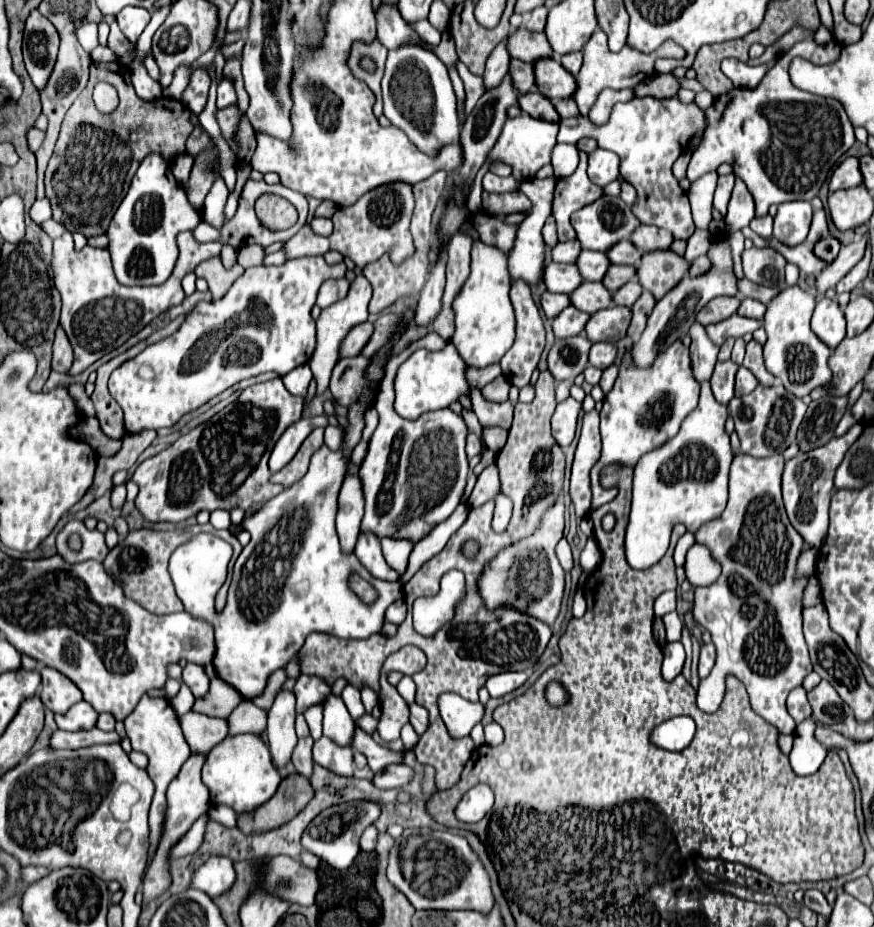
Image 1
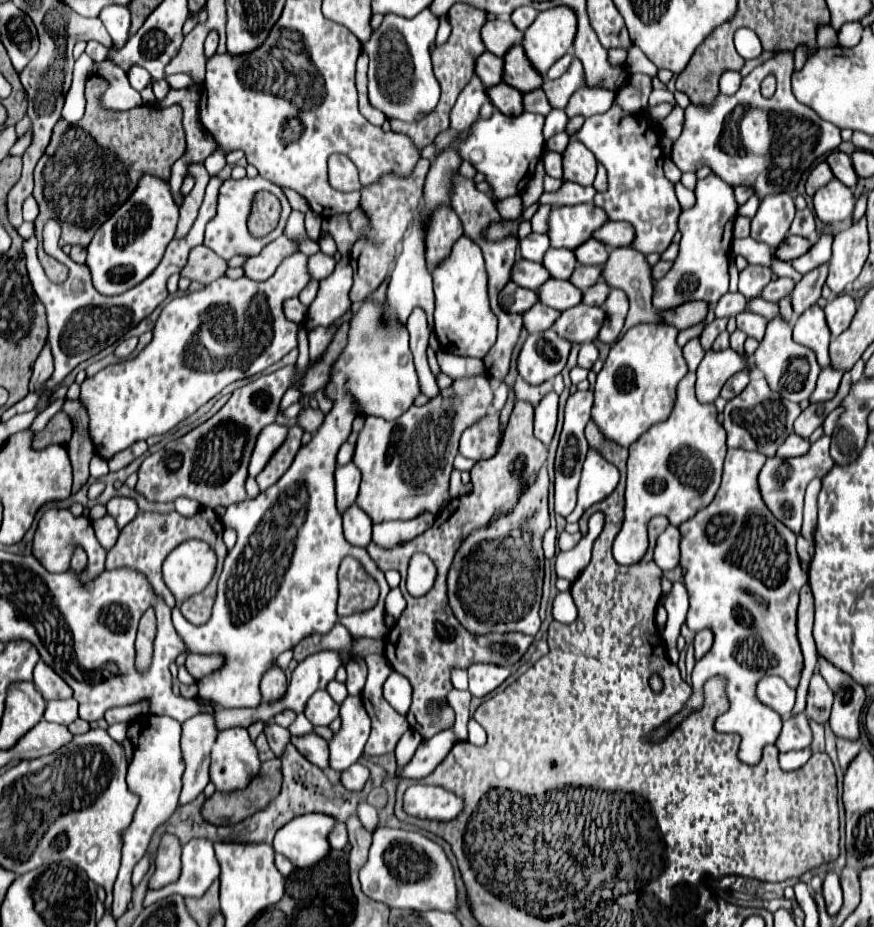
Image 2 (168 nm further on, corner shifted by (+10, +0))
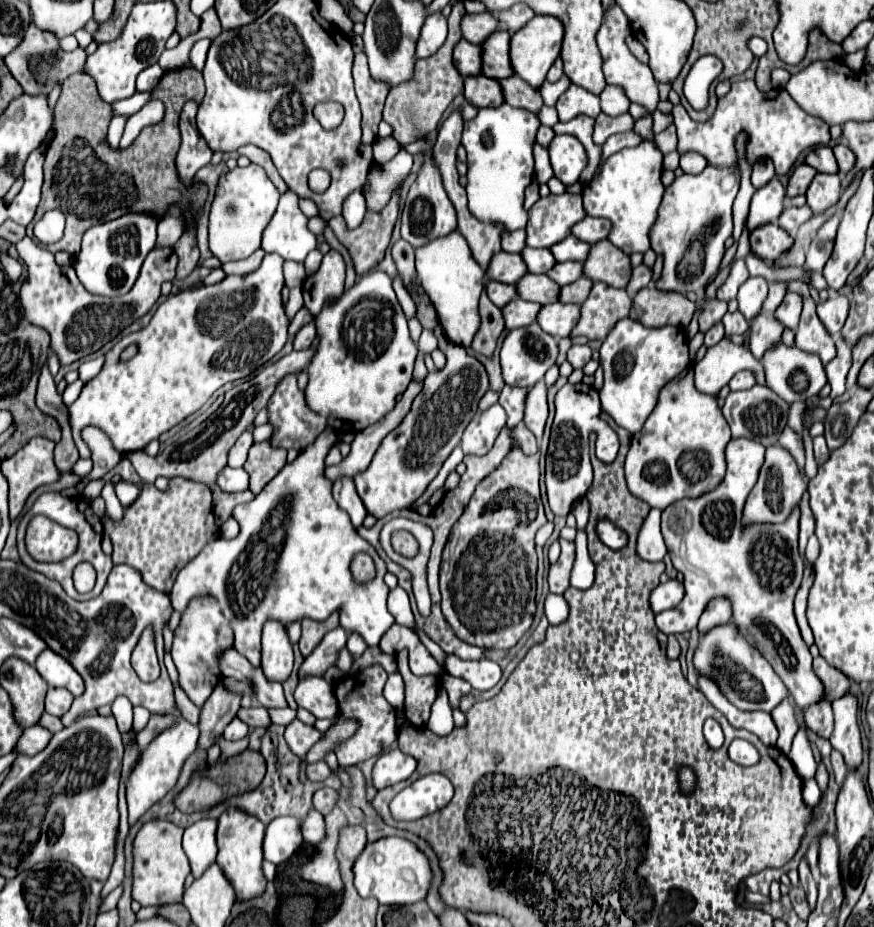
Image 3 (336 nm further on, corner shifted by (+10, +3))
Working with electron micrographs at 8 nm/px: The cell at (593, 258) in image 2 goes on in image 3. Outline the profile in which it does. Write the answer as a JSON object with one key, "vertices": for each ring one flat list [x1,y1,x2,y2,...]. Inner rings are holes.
{"vertices":[[569,236,569,238,563,238,561,242,553,244,549,250,557,262,567,262,567,260,583,262,583,258,587,258,589,244,579,242,575,236]]}

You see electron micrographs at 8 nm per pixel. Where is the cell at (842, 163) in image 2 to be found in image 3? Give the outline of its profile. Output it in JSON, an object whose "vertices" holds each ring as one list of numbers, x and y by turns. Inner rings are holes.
{"vertices":[[817,146,815,150,811,150,805,158,805,164,815,168,817,172,837,172,837,162,829,146]]}

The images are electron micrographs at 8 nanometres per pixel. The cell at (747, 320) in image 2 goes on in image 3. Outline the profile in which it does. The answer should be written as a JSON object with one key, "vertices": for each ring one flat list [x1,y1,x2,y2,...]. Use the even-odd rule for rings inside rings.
{"vertices":[[759,314,759,318,755,318,751,324,751,354,761,360,767,350,775,348,781,342,781,334,783,326,779,326,771,314]]}

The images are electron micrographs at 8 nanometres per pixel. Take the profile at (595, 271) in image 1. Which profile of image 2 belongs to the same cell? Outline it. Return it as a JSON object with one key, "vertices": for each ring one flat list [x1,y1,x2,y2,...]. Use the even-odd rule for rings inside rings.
{"vertices":[[549,249,545,267,553,279,569,279,577,267,577,257,571,249]]}

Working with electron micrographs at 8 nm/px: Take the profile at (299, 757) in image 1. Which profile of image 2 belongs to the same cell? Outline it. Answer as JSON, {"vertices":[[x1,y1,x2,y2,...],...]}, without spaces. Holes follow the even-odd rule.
{"vertices":[[269,723,265,725,265,735,269,739,269,747,277,757,283,757,285,747,291,743,291,733,283,727,279,727,277,723]]}

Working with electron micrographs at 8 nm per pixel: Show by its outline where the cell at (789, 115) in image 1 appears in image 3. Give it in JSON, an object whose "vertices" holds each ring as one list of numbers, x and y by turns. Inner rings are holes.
{"vertices":[[753,80,733,82,731,90,723,98,719,98,711,120,695,122,689,118,685,108,677,104,673,106,673,122,677,126,677,136,679,136,679,146,677,146,679,154,693,150,703,154,709,160,709,164,715,164,715,166,737,164,733,140,737,132,745,132,749,136,749,142,747,142,749,162,753,164,755,158,771,158,775,164,775,172,779,176,791,170,793,162,803,150,813,146,823,146,831,140,829,126,821,118,809,116,805,110,799,110,799,106,795,106,793,98,785,90,771,90,763,94,757,90]]}

